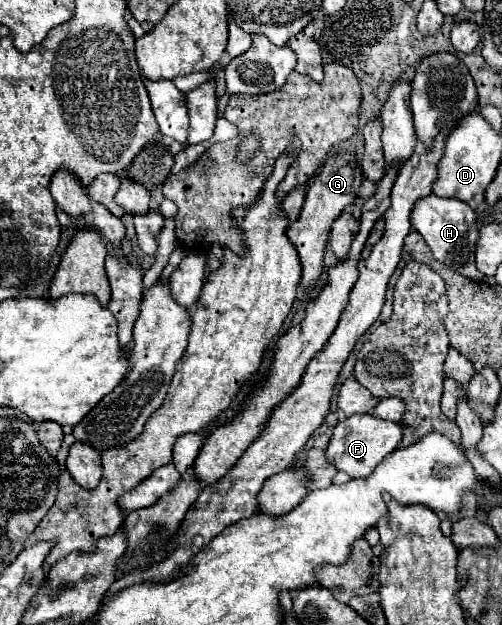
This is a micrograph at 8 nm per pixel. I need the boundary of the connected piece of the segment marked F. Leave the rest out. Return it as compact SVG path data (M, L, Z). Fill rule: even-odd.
M354 414L348 416L344 422L338 422L334 426L332 440L326 448L326 460L336 466L336 470L346 472L350 478L362 478L368 476L386 454L398 448L398 442L402 440L402 430L396 422L374 418L372 414Z

